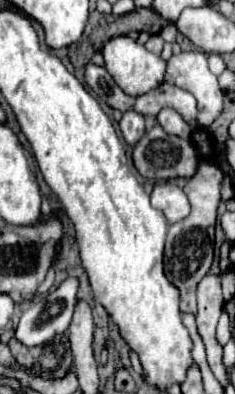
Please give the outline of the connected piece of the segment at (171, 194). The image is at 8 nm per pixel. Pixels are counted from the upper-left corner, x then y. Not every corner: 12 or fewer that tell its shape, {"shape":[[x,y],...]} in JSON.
{"shape":[[174,183],[154,185],[152,205],[168,223],[190,213],[188,197]]}

